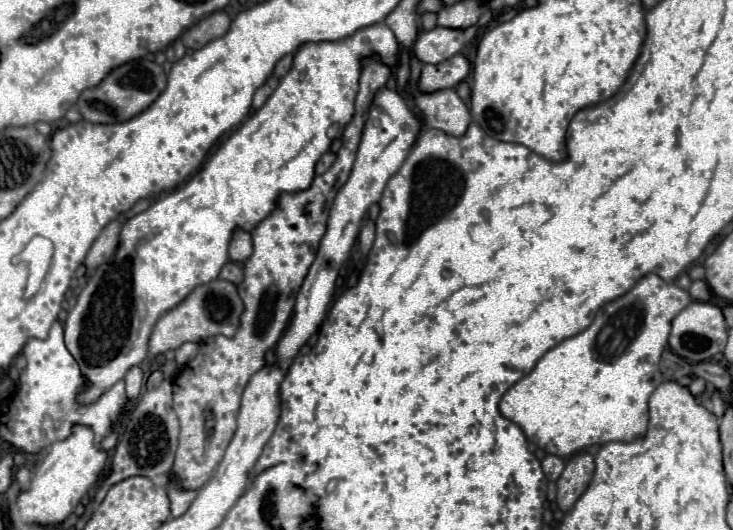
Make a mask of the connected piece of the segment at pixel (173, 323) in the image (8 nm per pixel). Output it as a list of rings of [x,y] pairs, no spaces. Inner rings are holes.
[[[212,280],[204,286],[198,286],[192,290],[192,294],[178,304],[176,308],[172,308],[170,312],[166,312],[154,326],[152,338],[150,338],[150,356],[156,354],[164,354],[168,350],[176,350],[180,348],[184,342],[200,342],[208,336],[232,336],[236,332],[236,328],[240,326],[240,316],[244,312],[244,304],[238,296],[236,290],[236,298],[234,298],[234,286],[228,280]]]

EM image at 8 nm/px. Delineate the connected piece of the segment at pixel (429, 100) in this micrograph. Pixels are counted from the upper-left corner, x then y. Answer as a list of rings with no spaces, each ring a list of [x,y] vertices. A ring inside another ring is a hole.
[[[456,88],[416,94],[416,106],[422,110],[430,128],[444,130],[452,136],[462,136],[472,122],[470,110],[456,94]]]

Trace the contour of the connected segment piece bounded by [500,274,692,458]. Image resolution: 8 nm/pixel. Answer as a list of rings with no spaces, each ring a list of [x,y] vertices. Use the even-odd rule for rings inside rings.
[[[656,274],[644,276],[644,278],[642,278],[632,290],[628,290],[624,296],[620,296],[620,298],[608,302],[606,306],[602,306],[602,310],[596,314],[594,322],[592,322],[584,332],[580,332],[580,334],[576,334],[574,338],[568,338],[568,340],[560,342],[556,348],[548,350],[548,352],[538,360],[536,368],[534,368],[528,376],[524,376],[520,382],[516,382],[516,384],[502,396],[502,400],[500,400],[500,414],[502,414],[504,418],[512,420],[514,424],[518,424],[518,426],[522,428],[524,436],[526,436],[530,442],[534,442],[538,448],[542,448],[542,450],[548,452],[548,454],[560,456],[560,458],[566,458],[564,454],[574,454],[574,452],[578,452],[578,450],[582,450],[582,448],[588,448],[588,446],[594,446],[594,444],[596,444],[596,446],[602,446],[602,444],[608,444],[608,442],[632,442],[632,440],[644,436],[646,430],[648,430],[648,398],[650,398],[650,394],[654,392],[654,388],[662,384],[662,374],[660,374],[658,364],[660,364],[660,356],[662,356],[662,352],[664,352],[664,348],[666,348],[666,344],[668,344],[668,338],[672,327],[672,318],[674,318],[682,308],[686,308],[690,302],[692,302],[692,300],[690,300],[690,294],[688,294],[686,290],[678,288],[676,284],[664,282],[664,280],[662,280],[660,276],[656,276]]]

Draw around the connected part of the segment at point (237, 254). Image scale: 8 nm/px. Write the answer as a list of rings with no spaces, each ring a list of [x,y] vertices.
[[[236,228],[230,240],[230,248],[228,248],[228,256],[234,262],[244,262],[248,256],[252,254],[252,238],[250,232]]]

